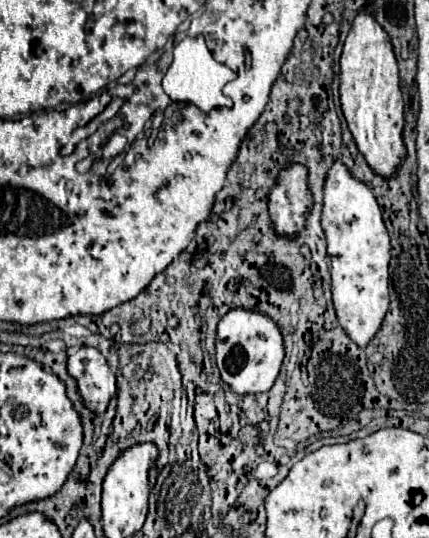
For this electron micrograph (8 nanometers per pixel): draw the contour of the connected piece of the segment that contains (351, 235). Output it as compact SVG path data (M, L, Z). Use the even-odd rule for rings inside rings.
M336 160L324 182L322 228L328 240L328 258L332 274L332 300L340 326L360 348L366 348L382 328L388 312L388 282L390 282L390 236L382 220L370 188L348 172Z

